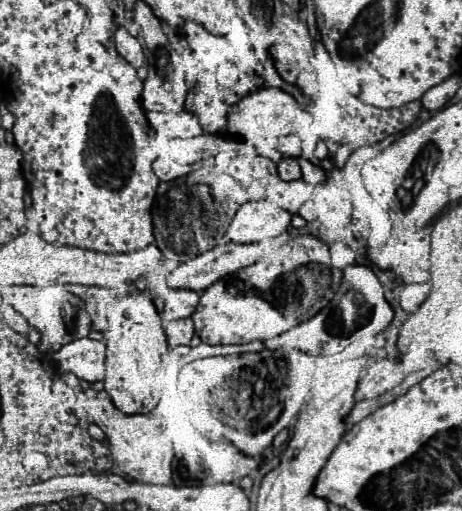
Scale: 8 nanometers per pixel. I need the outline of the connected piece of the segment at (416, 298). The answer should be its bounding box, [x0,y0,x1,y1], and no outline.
[400,283,430,313]

